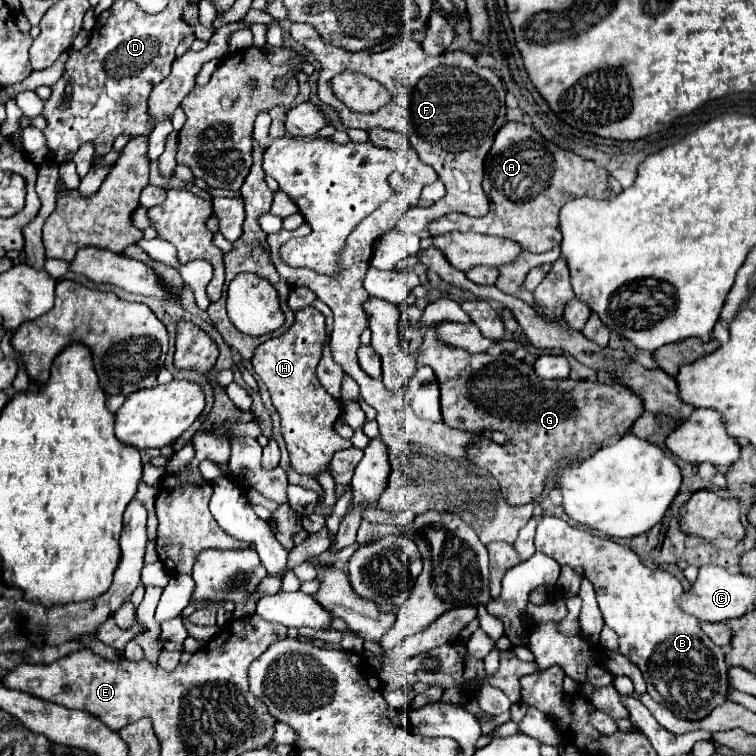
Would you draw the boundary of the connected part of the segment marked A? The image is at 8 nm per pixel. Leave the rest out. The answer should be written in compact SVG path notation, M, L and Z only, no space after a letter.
M506 122L496 138L494 144L486 156L486 174L484 174L484 192L490 200L490 214L484 218L470 218L464 214L446 214L432 222L428 226L432 236L450 234L450 232L480 232L490 236L500 236L518 242L528 252L548 252L554 246L560 244L560 230L558 230L558 214L560 208L576 198L594 198L594 200L606 200L610 196L608 192L608 172L604 168L598 168L594 162L584 160L576 156L574 152L560 150L556 144L548 142L534 126L522 124L522 122Z

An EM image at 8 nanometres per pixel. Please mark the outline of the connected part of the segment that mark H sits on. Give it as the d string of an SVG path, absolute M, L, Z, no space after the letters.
M308 306L296 312L296 322L286 334L262 342L252 358L254 372L266 384L274 408L280 414L282 436L290 452L290 464L296 472L306 476L326 470L334 452L352 448L350 440L344 440L334 432L334 424L342 414L342 404L320 386L316 376L324 338L324 316L316 308Z

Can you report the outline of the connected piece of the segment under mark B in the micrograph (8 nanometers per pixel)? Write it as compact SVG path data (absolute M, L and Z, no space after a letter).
M544 516L540 520L536 528L536 550L554 558L558 564L570 564L574 568L576 562L576 566L584 570L584 574L594 584L596 600L604 622L620 636L620 652L626 654L642 670L648 694L656 702L664 704L676 718L684 720L702 720L716 706L722 706L726 702L724 694L728 690L728 666L724 662L724 652L720 646L708 640L696 616L684 614L684 610L680 610L678 598L684 596L684 588L674 576L664 570L656 570L652 574L652 570L644 566L642 560L630 548L614 540L594 536L586 530L572 528L568 522L556 516Z

